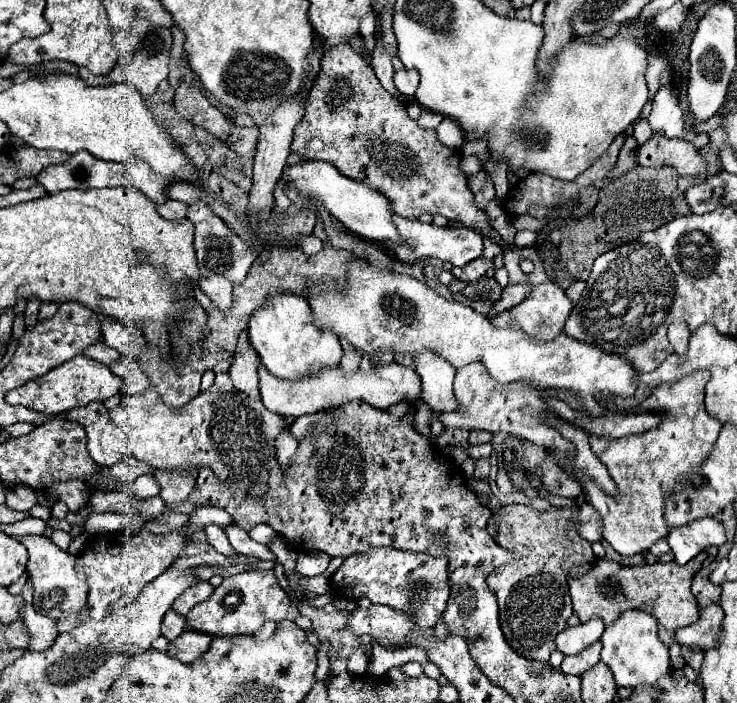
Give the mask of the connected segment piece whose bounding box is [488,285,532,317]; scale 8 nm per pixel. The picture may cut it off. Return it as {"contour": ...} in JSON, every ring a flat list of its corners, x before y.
{"contour":[[514,285,514,287,506,287,504,293,502,293,502,299,492,307,492,311,490,311,488,317,494,317,494,315,498,315,498,313,512,309,512,307,518,305,518,303,522,303,530,291,532,291,530,285]]}

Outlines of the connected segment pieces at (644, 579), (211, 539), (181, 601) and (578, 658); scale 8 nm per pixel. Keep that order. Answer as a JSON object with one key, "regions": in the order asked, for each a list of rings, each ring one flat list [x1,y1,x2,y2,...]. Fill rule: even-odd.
{"regions":[[[700,553,696,559,692,559,692,563,686,563,682,567,676,561,640,565,640,567,622,567,616,561,598,559,586,575,568,581,574,613,578,615,580,621,588,621,590,617,600,617,606,625,610,625,622,611,640,609,658,619,658,637,666,645,672,645,674,631,698,619,698,605,690,591,690,583,698,573,698,569,702,567,704,559,706,553]],[[208,525,208,527,204,527,204,533,206,533,208,543,210,543,218,553,222,553,222,555,232,555,232,553,234,553,234,549,232,549,232,545,228,543,226,533,224,533,222,527,218,527,218,525]],[[200,581,198,585,194,585,194,587,190,587,188,591,184,591,184,593,174,601,172,609,174,609,178,615,186,617,188,611,190,611,194,605,198,605,198,603,210,599,210,597,212,597,212,591,214,591,214,587,212,587,210,583]],[[594,643,592,647,584,649,580,655,572,655,572,657,564,657,562,661,562,671,568,675,582,675,584,671,592,669,598,661,600,661,600,643]]]}

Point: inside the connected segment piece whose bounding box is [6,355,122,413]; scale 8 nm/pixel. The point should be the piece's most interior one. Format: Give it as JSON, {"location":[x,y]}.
{"location":[75,383]}

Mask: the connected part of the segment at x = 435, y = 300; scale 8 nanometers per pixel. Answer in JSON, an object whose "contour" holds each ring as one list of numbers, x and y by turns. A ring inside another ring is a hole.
{"contour":[[350,259,344,287,334,279,324,279,324,289,320,293,308,293,306,299,312,307,316,327,336,333,364,355,380,351,416,353,428,349,456,369,480,361,498,383,526,381,532,387,564,387,574,391,584,401,586,411,602,411,602,405,594,401,596,391,630,397,638,389,638,373,632,363,620,355,604,353,566,333,560,333,556,341,540,341,514,327,494,327,490,319,472,307,448,301,422,281,410,275,382,271,366,259]]}

